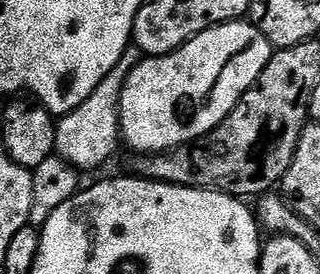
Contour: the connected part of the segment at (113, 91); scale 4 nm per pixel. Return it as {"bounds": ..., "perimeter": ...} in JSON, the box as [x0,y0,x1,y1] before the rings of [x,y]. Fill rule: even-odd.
{"bounds":[54,47,144,173],"perimeter":[[[128,47],[124,54],[120,54],[120,62],[104,74],[104,82],[76,106],[76,110],[66,113],[56,124],[56,142],[54,150],[57,156],[68,161],[73,168],[83,173],[106,164],[114,156],[114,151],[120,148],[120,133],[118,130],[118,107],[124,90],[124,82],[128,74],[132,74],[134,67],[144,59],[144,53],[136,47]],[[86,171],[86,172],[85,172]]]}

